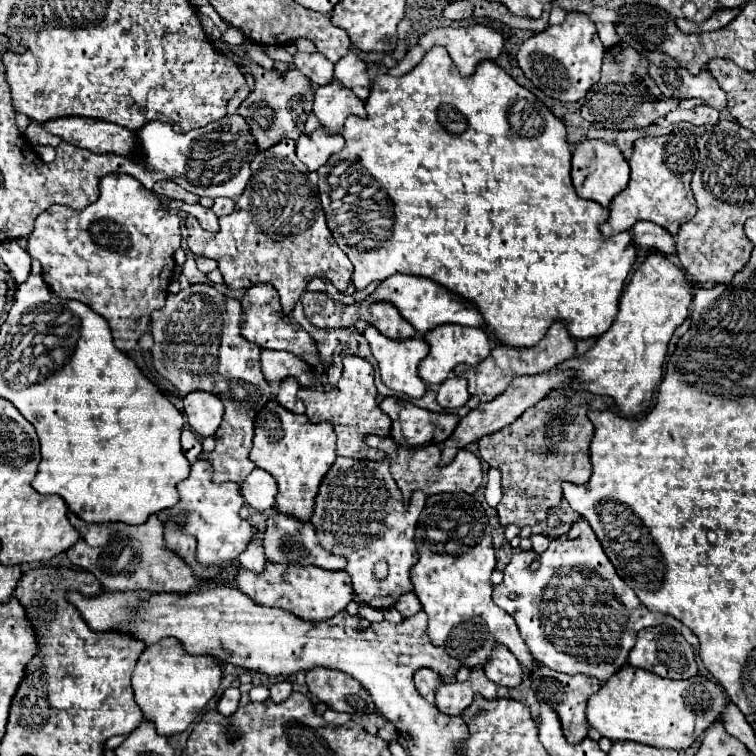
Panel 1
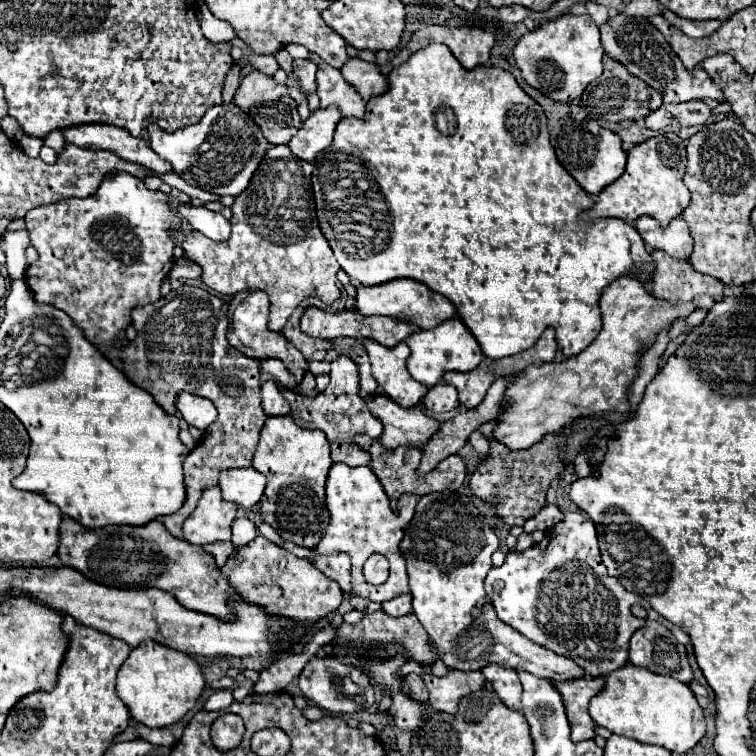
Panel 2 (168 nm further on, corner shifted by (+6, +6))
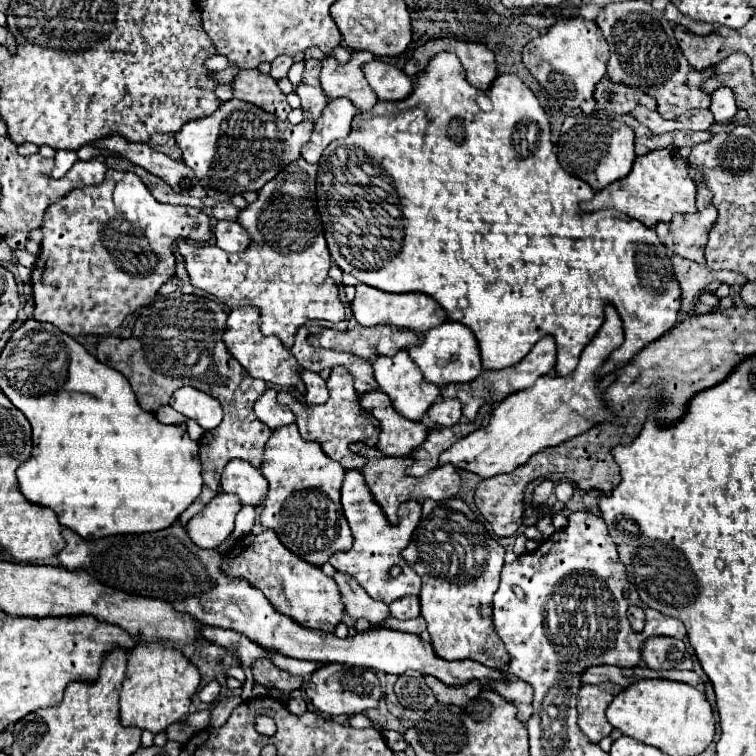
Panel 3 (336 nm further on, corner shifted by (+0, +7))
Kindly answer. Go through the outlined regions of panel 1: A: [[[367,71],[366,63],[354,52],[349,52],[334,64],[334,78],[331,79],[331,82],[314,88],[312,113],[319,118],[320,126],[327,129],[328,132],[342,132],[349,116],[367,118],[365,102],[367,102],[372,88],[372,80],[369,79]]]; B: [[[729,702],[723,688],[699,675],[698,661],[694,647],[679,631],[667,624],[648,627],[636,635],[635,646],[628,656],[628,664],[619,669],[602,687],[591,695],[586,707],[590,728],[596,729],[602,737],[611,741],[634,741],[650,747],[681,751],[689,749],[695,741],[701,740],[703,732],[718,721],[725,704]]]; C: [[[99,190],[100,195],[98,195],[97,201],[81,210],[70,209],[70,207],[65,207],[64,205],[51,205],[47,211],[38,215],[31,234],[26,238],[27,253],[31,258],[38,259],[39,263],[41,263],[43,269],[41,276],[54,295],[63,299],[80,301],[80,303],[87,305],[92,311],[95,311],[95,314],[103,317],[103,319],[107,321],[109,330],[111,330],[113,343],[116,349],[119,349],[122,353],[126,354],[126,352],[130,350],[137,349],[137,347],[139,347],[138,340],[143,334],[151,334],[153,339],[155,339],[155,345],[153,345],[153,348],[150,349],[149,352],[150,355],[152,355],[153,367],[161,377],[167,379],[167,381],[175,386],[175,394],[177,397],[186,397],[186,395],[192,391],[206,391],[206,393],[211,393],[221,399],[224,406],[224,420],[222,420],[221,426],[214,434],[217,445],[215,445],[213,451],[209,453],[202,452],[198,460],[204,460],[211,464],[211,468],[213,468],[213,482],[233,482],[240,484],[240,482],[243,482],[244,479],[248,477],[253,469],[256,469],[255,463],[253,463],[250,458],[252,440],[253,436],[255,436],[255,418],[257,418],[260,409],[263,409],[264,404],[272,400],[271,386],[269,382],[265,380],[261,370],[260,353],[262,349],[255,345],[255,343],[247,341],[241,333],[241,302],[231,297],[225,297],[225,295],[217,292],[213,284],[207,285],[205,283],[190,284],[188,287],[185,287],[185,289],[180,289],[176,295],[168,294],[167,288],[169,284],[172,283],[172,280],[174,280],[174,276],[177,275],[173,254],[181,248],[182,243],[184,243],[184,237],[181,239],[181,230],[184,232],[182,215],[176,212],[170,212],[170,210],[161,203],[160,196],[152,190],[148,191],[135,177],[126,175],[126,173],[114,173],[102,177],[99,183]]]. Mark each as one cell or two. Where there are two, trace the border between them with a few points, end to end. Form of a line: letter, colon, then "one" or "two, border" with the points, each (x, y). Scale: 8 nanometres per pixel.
A: two, border (334, 78), (344, 84), (364, 102)
B: two, border (628, 664), (673, 679), (694, 678), (698, 673)
C: two, border (168, 294), (164, 304), (156, 308), (148, 316), (150, 333)

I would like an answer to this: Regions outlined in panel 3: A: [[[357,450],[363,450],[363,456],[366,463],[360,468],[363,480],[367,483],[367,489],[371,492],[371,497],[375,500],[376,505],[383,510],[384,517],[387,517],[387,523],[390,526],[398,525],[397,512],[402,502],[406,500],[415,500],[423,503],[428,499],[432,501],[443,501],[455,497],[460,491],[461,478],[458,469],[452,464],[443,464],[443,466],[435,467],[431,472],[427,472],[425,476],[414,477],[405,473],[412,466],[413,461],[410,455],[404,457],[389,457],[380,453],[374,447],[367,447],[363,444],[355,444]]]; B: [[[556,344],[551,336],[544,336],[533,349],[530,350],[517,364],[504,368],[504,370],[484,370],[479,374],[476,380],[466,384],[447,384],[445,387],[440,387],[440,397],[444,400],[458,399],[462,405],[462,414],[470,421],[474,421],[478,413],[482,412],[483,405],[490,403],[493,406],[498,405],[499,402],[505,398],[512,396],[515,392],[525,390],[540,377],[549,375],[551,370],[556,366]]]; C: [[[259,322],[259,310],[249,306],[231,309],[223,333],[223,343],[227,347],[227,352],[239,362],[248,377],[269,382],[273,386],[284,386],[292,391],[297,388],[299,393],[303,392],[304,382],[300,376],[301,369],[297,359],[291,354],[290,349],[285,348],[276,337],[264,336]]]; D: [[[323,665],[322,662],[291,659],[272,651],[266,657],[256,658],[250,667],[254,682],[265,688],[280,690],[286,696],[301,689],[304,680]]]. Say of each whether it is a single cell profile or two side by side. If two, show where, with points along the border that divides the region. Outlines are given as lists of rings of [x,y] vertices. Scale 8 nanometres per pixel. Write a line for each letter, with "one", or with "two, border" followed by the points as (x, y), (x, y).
A: one
B: one
C: one
D: two, border (269, 655), (269, 658), (279, 667), (305, 678)

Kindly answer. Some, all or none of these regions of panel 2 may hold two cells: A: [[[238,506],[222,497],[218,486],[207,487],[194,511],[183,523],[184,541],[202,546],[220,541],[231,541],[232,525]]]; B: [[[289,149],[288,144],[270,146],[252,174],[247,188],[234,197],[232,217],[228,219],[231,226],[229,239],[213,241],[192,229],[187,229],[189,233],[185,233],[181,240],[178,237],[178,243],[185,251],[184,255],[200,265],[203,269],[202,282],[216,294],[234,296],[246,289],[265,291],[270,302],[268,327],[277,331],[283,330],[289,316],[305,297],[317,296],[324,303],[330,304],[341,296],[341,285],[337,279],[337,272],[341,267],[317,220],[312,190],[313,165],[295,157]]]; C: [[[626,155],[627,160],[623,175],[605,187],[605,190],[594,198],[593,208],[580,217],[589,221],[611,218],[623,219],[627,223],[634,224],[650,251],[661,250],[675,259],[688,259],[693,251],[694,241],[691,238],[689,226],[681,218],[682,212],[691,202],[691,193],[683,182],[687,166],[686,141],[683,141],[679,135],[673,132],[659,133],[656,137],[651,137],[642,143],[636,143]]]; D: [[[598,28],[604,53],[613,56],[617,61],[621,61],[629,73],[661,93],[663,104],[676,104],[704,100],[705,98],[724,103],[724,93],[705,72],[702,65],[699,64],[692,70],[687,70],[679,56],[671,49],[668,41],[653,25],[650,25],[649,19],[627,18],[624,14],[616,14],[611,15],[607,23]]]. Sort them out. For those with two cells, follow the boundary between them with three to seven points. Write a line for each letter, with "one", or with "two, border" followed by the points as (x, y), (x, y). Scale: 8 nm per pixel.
A: one
B: one
C: two, border (680, 216), (673, 218), (665, 226), (647, 214), (640, 216), (634, 223)
D: one

